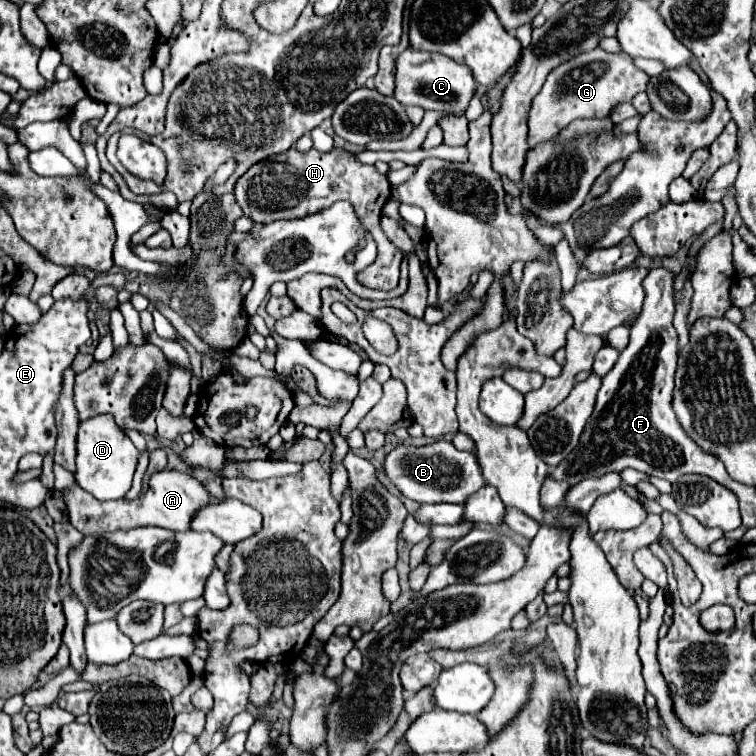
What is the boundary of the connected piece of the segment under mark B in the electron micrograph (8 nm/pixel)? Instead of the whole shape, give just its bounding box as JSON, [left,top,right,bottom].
[384,439,484,503]

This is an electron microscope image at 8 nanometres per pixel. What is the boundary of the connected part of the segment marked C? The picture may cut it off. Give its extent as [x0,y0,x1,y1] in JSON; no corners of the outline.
[394,49,476,115]

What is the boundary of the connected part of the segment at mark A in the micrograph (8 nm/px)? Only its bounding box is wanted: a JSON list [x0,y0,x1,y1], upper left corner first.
[54,465,212,535]

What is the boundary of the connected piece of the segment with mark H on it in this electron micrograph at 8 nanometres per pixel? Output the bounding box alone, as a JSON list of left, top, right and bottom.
[234,147,402,290]

